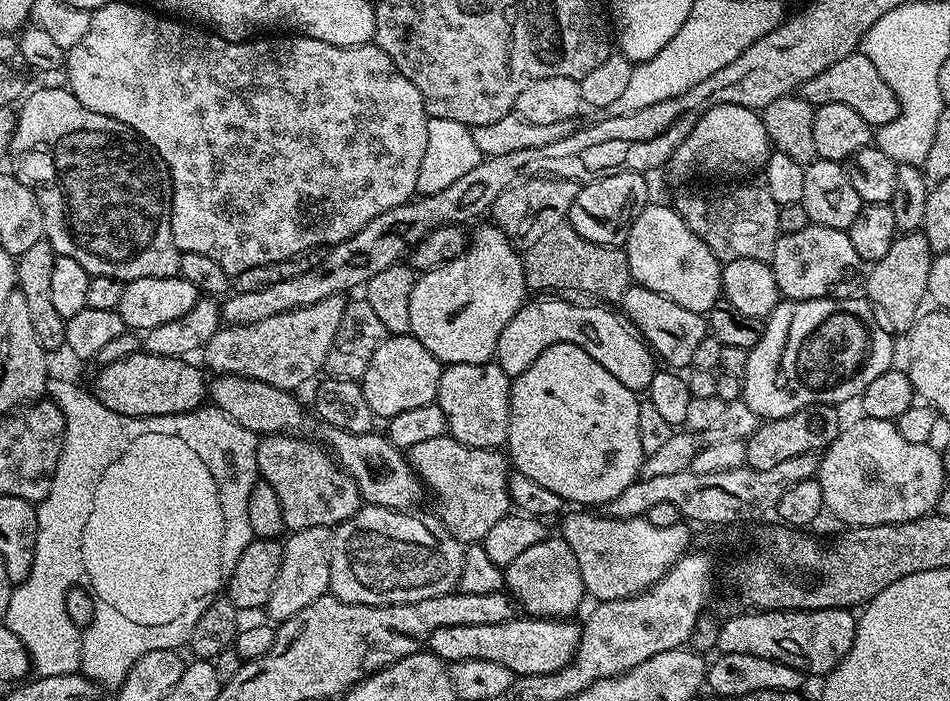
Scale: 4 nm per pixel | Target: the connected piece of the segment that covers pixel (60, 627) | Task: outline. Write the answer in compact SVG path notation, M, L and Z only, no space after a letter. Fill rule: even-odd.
M34 562L26 580L13 587L2 624L18 635L19 640L26 646L37 675L58 677L60 674L70 674L80 669L83 631L71 621L66 607L66 594L73 586L67 583L57 588L56 580L52 580L52 576L48 576L48 580L36 580Z

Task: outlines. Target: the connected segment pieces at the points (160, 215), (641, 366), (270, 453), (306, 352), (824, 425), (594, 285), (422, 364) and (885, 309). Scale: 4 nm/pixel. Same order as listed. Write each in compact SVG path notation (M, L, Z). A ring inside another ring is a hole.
M67 87L40 88L37 92L31 92L29 91L23 97L16 112L16 129L8 147L11 159L14 158L16 161L10 165L10 168L18 178L18 182L30 186L35 192L38 202L42 206L44 235L57 256L74 258L74 262L83 266L89 276L105 276L125 282L138 278L166 278L177 275L180 270L180 252L174 246L174 234L172 233L172 173L168 171L163 158L130 126L126 126L114 118L106 118L106 114L98 114L94 110L82 106L82 102L78 102L76 95Z
M536 298L533 304L532 301L525 303L524 307L518 310L518 314L514 314L514 318L510 318L510 322L506 322L506 330L502 330L501 336L498 337L498 346L494 357L495 364L507 376L515 378L521 376L531 366L534 358L538 358L538 354L542 354L542 350L546 350L555 344L573 344L582 350L586 350L586 354L590 354L590 358L594 358L594 362L606 366L606 370L610 370L610 374L614 374L614 378L618 378L618 382L622 382L622 386L626 386L637 394L648 389L654 374L658 370L658 360L651 347L619 315L616 317L614 313L607 312L607 310L612 311L607 307L593 306L588 302L571 304L568 300L571 299Z
M268 434L256 446L256 470L259 479L274 486L278 502L282 506L282 518L285 529L297 532L310 526L322 526L335 529L336 525L349 520L362 506L362 497L356 479L348 475L336 463L331 451L323 443L315 444L312 440L303 440L300 434Z
M337 294L310 306L267 316L253 324L222 326L202 350L203 367L212 374L245 376L284 392L297 390L307 380L315 381L321 375L326 354L330 354L330 346L334 346L334 334L338 334L345 303L345 297Z
M811 404L802 410L794 410L794 414L786 414L786 418L764 420L744 440L746 446L747 467L758 470L770 470L770 466L778 466L778 462L786 462L786 458L798 458L798 454L823 453L830 447L842 431L837 405Z
M556 222L543 229L528 246L529 248L523 249L522 252L524 283L531 291L533 288L536 294L581 292L584 295L581 297L591 298L596 302L607 302L609 305L619 305L624 299L628 285L633 283L628 269L627 251L590 242L582 238L582 234L578 234L578 230L574 230L567 222Z
M389 335L380 343L378 350L374 350L374 358L370 358L370 366L366 366L366 374L359 385L366 394L373 417L391 418L402 414L402 410L414 410L417 406L433 403L441 371L440 361L412 335Z
M923 231L902 232L896 236L886 254L867 269L862 280L863 295L893 333L907 333L915 324L916 317L921 315L920 303L928 296L928 279L933 259L932 247Z

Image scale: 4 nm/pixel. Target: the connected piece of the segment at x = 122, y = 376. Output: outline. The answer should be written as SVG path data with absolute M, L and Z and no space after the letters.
M143 350L134 352L99 369L101 372L96 376L94 395L102 402L102 406L123 416L173 416L183 412L195 412L205 403L206 379L204 380L205 373L199 367L196 369L188 363L192 362L179 356L152 356Z

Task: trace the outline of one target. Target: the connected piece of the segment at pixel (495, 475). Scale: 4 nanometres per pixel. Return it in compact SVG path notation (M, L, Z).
M450 434L442 438L433 438L427 442L421 442L418 446L407 449L408 463L416 471L421 485L428 488L436 495L436 504L440 521L446 526L446 530L461 544L467 546L483 541L490 529L498 523L502 517L509 515L510 497L508 494L508 477L510 475L510 460L503 451L494 448L471 448L462 442L458 442Z

